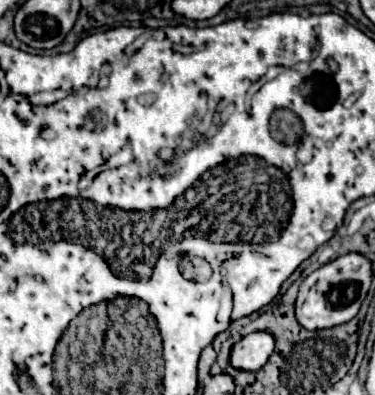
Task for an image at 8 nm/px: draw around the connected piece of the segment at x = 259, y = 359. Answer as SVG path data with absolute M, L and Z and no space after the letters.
M250 333L232 347L230 365L242 371L258 371L272 351L274 337L270 333Z

